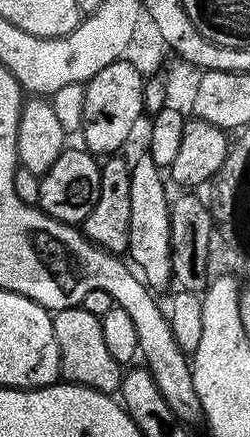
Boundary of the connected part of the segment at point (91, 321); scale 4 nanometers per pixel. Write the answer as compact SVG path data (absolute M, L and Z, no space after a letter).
M79 307L58 309L52 314L55 339L61 348L61 377L66 382L82 385L100 393L116 394L121 388L123 367L107 351L103 339L101 318L83 311Z

